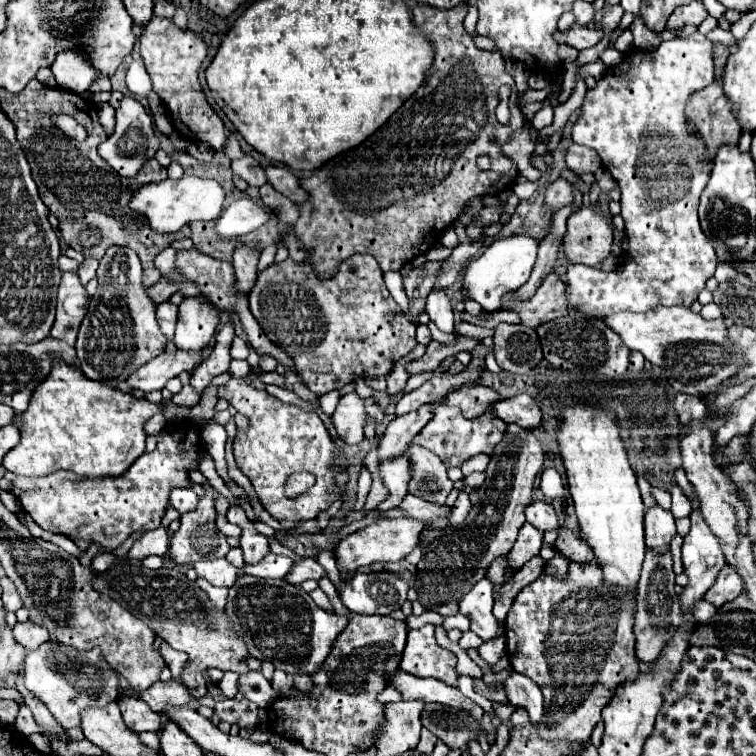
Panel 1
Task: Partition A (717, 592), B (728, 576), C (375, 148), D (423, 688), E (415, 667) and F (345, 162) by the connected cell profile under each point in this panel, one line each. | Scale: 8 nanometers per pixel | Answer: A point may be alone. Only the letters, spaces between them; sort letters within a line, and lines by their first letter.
A B
C F
D
E

